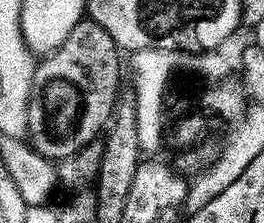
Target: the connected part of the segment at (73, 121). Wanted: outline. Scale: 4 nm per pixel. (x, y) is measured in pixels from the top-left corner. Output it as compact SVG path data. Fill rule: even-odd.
M81 20L58 44L51 54L43 55L35 63L32 72L32 87L29 90L28 107L26 108L26 141L33 146L42 157L49 160L55 158L71 159L84 146L97 141L98 135L107 127L118 100L116 84L120 80L120 58L114 39L96 22Z

